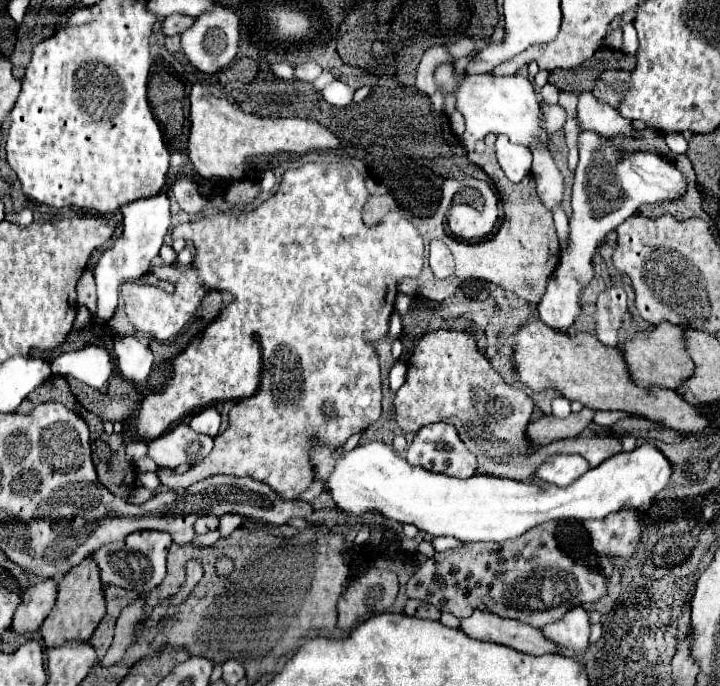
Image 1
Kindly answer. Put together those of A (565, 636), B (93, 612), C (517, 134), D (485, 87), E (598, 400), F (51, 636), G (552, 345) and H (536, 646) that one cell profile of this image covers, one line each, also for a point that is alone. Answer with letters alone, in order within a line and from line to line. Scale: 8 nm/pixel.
A
B F
C D
E G
H

